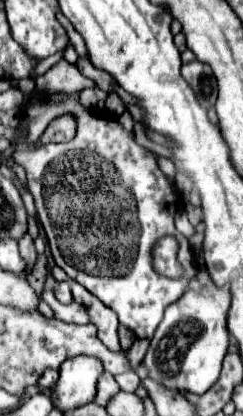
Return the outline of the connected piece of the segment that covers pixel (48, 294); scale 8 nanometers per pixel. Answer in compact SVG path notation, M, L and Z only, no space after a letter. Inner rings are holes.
M51 290L44 291L41 295L42 300L54 310L54 316L62 322L74 322L74 324L86 324L88 322L88 314L86 308L77 302L72 302L71 305L62 305Z

